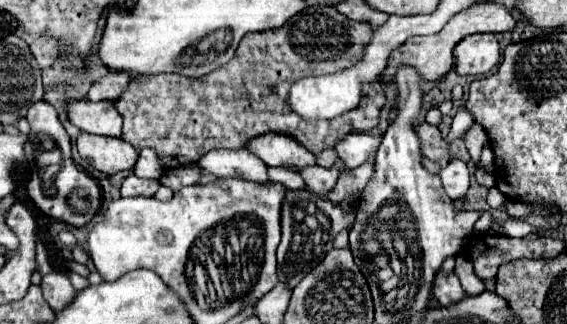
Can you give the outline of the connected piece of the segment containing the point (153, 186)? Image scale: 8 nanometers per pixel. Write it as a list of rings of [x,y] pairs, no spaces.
[[[135,174],[127,176],[121,186],[121,196],[155,196],[159,190],[159,180],[143,180]]]

